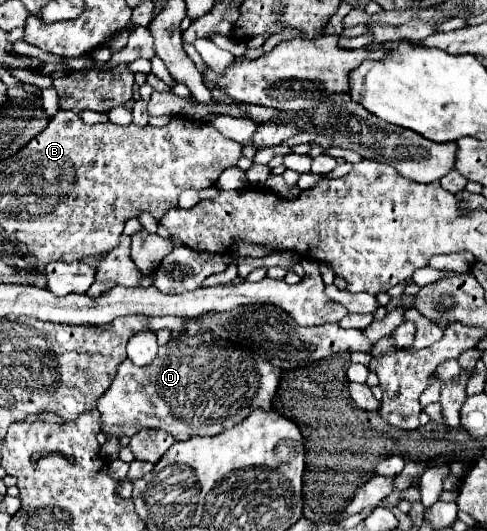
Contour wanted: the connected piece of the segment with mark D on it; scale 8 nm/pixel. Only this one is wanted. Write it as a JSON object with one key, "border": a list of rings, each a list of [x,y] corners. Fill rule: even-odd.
{"border":[[[195,319],[185,323],[187,335],[179,339],[171,339],[167,345],[159,347],[157,359],[147,367],[135,367],[129,359],[125,359],[119,365],[119,373],[105,391],[97,403],[97,411],[101,413],[101,431],[107,437],[131,437],[133,433],[139,433],[141,429],[163,429],[169,435],[175,437],[175,441],[187,441],[189,437],[205,437],[205,435],[217,435],[223,429],[229,429],[243,421],[251,411],[255,409],[271,409],[271,399],[279,385],[281,371],[271,365],[265,359],[255,357],[243,357],[241,349],[235,347],[229,341],[215,339],[205,333],[205,339],[213,339],[211,343],[201,345],[187,345],[189,337],[201,335]]]}

